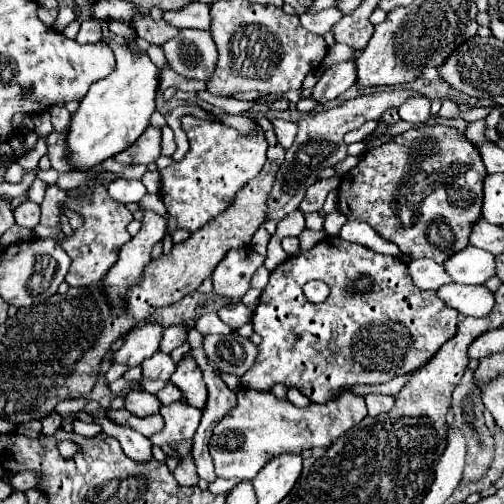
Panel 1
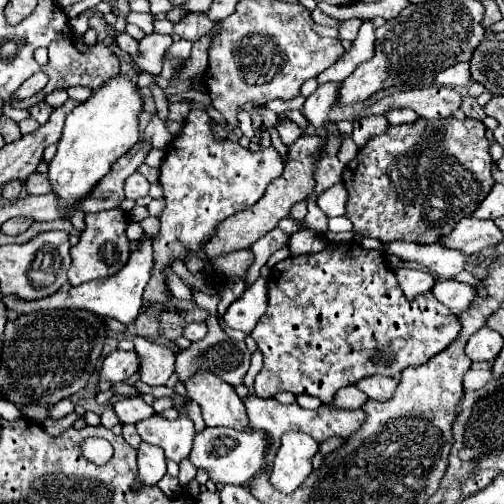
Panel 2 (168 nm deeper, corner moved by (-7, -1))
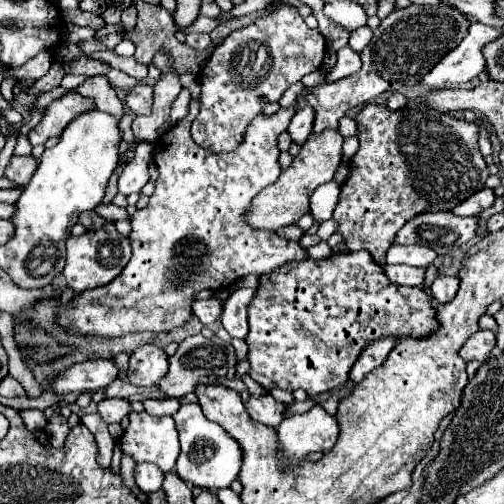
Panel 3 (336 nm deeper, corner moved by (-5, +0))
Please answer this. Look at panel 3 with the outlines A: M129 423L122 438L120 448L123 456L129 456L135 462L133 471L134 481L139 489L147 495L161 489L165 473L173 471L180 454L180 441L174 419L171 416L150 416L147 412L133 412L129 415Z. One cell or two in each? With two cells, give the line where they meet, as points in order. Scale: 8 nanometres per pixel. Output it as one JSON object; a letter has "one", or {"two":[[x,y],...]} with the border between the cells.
{"A":{"two":[[135,465],[147,461],[165,472]]}}

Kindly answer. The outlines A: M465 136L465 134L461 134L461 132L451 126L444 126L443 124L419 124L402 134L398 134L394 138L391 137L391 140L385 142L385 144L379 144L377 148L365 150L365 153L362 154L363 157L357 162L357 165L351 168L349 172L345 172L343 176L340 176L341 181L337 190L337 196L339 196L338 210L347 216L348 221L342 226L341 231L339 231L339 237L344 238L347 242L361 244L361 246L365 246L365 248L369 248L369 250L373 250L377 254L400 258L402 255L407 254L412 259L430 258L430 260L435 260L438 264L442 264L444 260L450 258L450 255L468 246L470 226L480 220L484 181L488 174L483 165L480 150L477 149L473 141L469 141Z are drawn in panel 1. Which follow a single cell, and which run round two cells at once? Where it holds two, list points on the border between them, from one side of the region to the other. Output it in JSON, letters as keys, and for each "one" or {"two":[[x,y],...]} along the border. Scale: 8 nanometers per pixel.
{"A":{"two":[[348,220],[356,219],[368,223],[382,237],[391,241],[402,254]]}}

